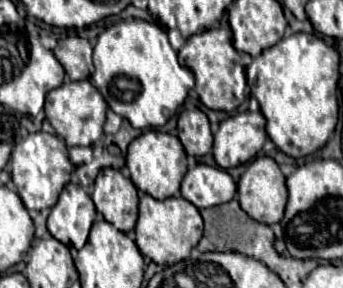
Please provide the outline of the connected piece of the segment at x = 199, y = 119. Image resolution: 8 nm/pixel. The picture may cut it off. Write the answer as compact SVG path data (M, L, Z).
M184 108L178 114L178 138L188 156L204 156L212 150L210 122L198 108Z

